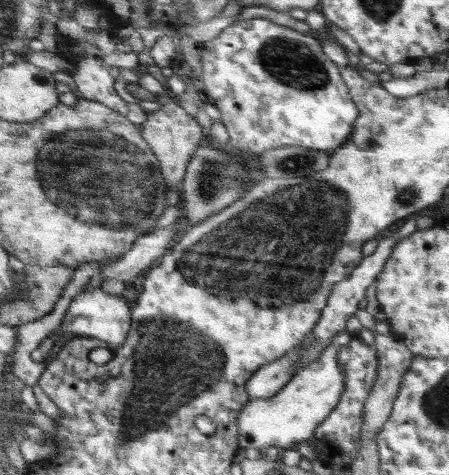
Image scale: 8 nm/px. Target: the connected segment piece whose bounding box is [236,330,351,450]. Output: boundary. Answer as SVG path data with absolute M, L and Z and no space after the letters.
M346 330L336 332L332 342L322 350L318 360L307 364L300 372L286 383L272 398L266 400L249 400L238 414L238 431L240 449L269 448L280 446L291 449L299 443L314 437L316 428L328 414L336 408L344 392L344 373L338 365L338 350L347 345L351 339Z

